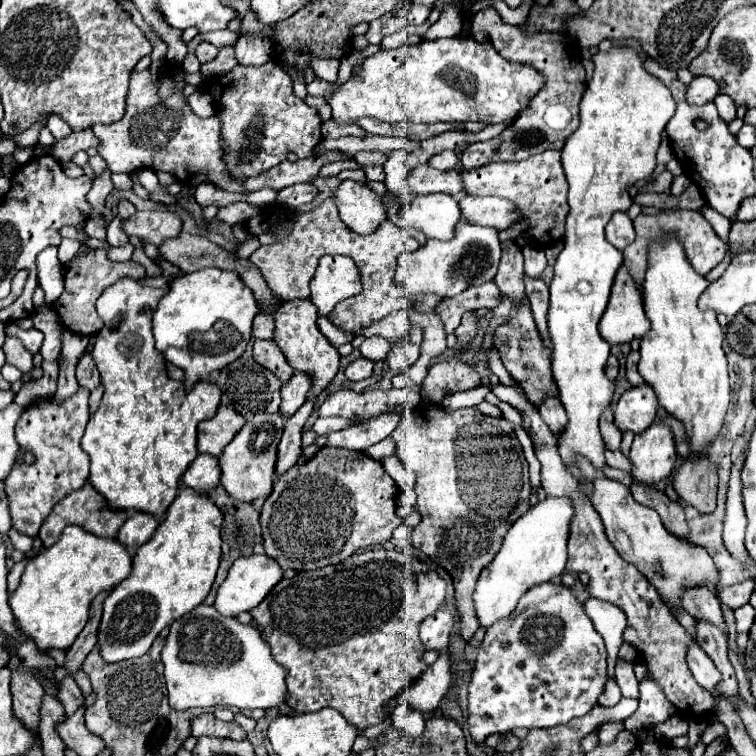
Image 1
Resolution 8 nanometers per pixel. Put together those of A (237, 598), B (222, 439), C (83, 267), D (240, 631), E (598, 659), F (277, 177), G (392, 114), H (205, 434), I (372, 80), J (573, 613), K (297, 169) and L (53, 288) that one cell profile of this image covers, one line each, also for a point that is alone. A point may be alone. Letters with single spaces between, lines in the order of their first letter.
A
B H
C
D
E J
F K
G I
L

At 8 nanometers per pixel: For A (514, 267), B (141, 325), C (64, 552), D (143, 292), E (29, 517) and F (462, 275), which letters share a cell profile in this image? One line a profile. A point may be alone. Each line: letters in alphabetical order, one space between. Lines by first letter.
A
B D
C
E
F

